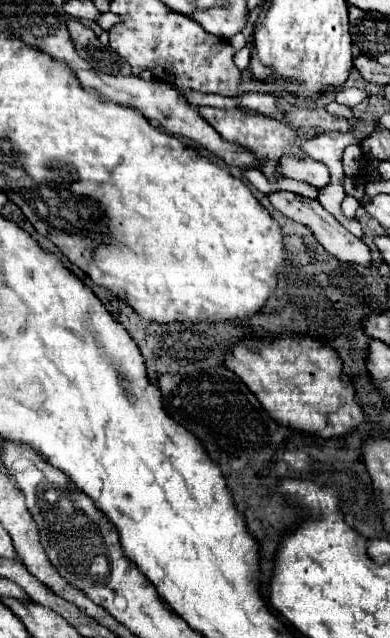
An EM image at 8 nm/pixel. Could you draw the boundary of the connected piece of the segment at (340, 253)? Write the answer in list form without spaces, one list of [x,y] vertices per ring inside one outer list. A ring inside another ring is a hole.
[[[273,192],[273,194],[269,194],[269,200],[271,200],[271,204],[273,204],[281,214],[289,216],[289,218],[295,220],[295,222],[305,224],[305,226],[315,234],[315,238],[319,240],[319,244],[321,244],[331,256],[335,256],[337,260],[341,260],[341,262],[355,262],[355,264],[361,264],[361,266],[367,266],[367,268],[373,264],[373,254],[371,254],[371,250],[367,248],[367,244],[365,244],[361,238],[357,238],[357,236],[353,236],[351,232],[347,232],[347,230],[319,204],[319,200],[311,200],[311,198],[305,198],[305,196],[301,196],[301,194],[293,194],[293,192]]]

